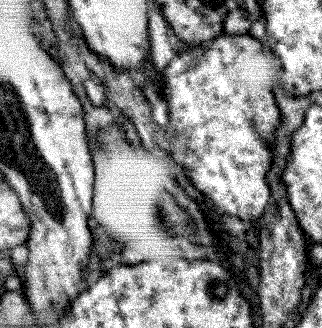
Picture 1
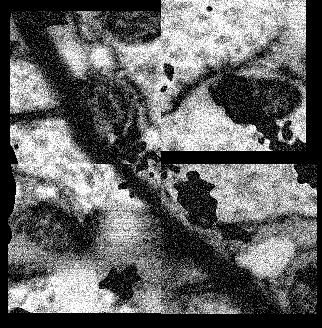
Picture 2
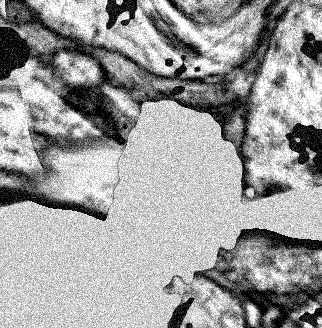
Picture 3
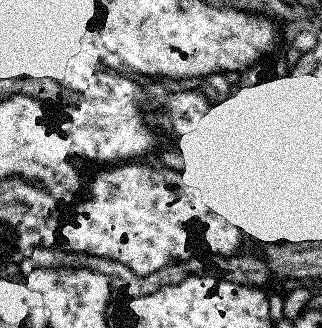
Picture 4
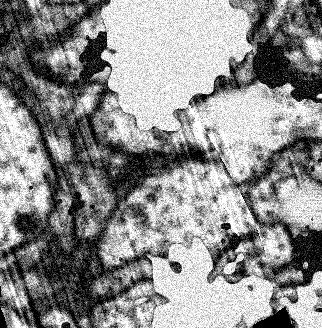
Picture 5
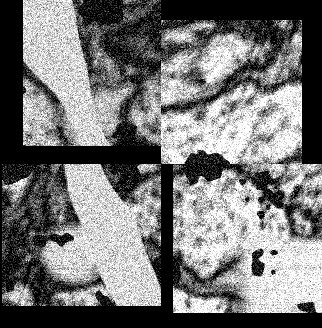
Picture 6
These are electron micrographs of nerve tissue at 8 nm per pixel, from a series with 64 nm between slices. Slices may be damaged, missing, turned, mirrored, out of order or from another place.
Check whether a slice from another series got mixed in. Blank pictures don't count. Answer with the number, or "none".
2

